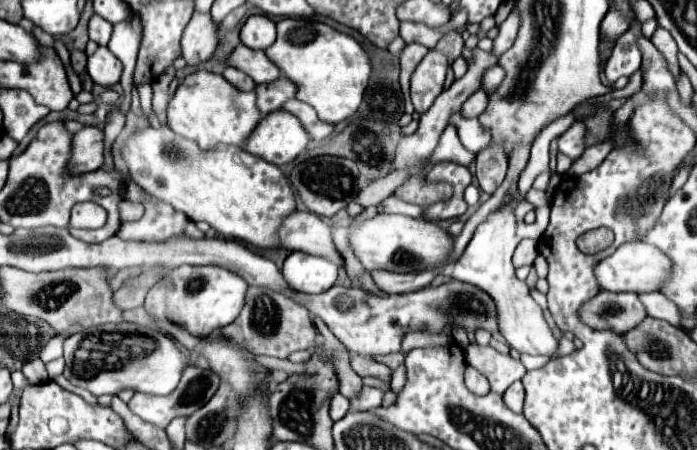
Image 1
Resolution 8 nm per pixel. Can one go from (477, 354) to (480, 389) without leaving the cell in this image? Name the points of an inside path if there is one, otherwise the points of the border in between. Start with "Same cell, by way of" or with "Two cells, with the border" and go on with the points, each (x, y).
Two cells, with the border (468, 365), (475, 367), (475, 369), (480, 371), (480, 374), (487, 377), (490, 383), (490, 392)

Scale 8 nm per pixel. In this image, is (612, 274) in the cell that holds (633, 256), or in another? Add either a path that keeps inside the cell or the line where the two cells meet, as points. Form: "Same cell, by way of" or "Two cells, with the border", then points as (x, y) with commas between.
Same cell, by way of (614, 283)

